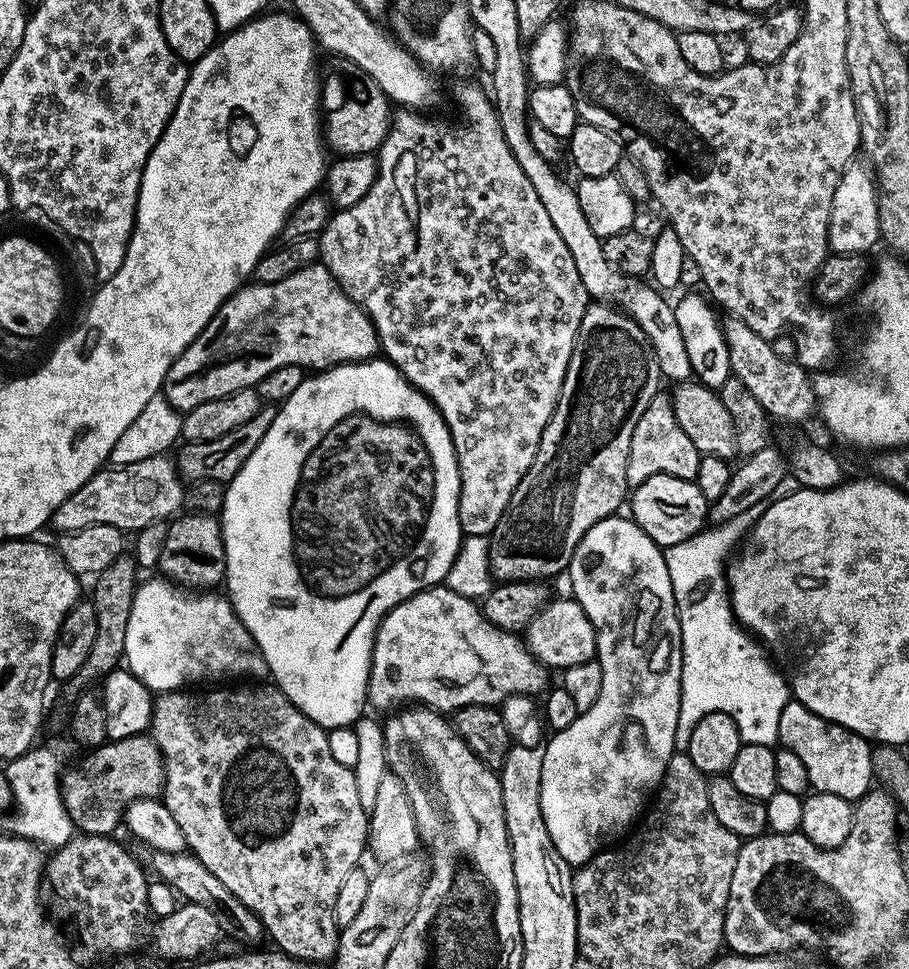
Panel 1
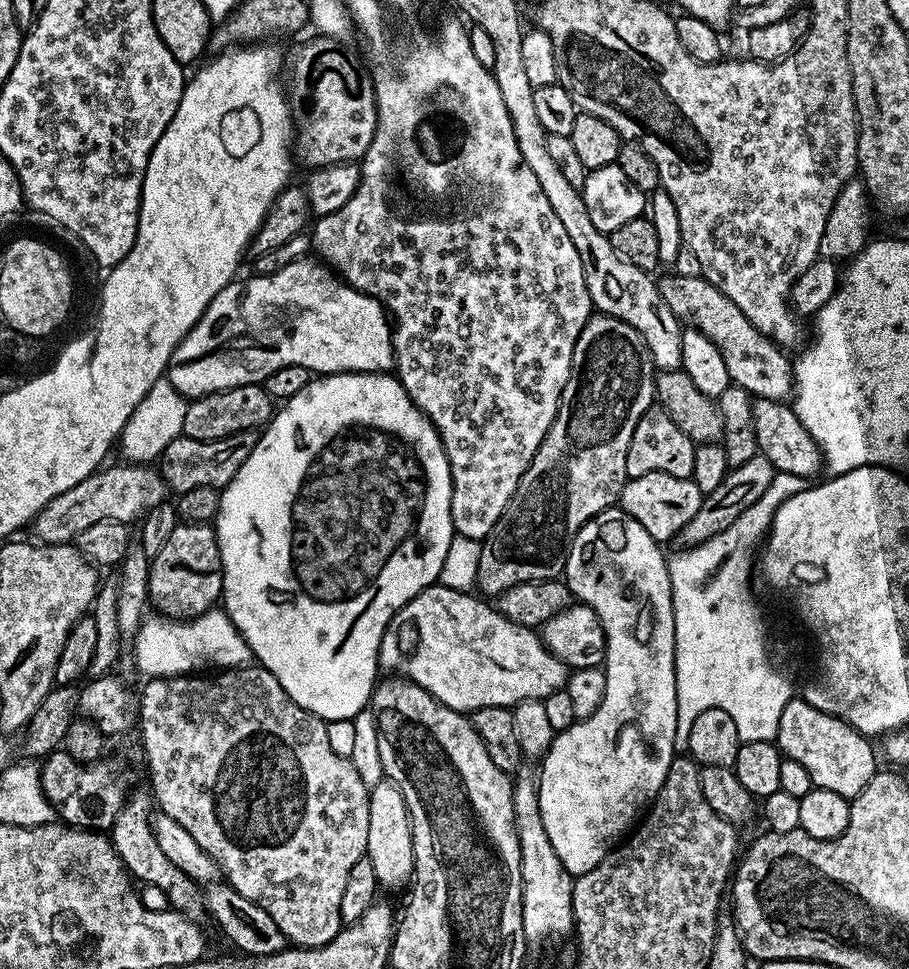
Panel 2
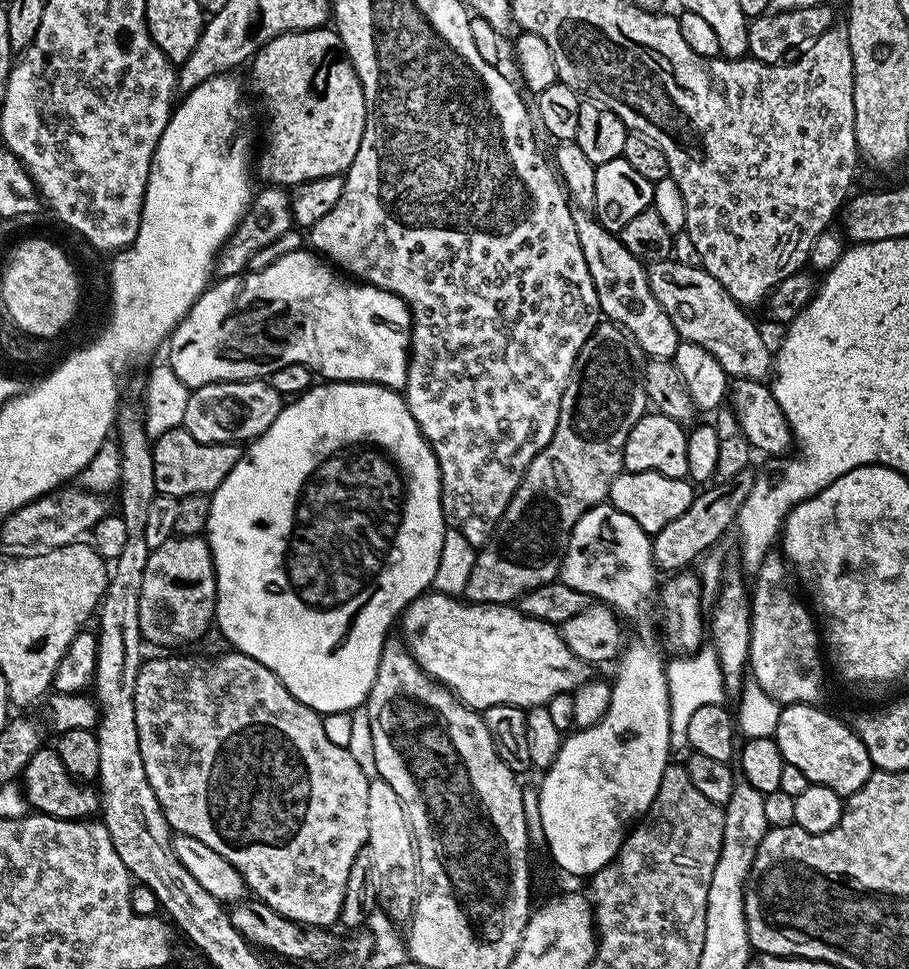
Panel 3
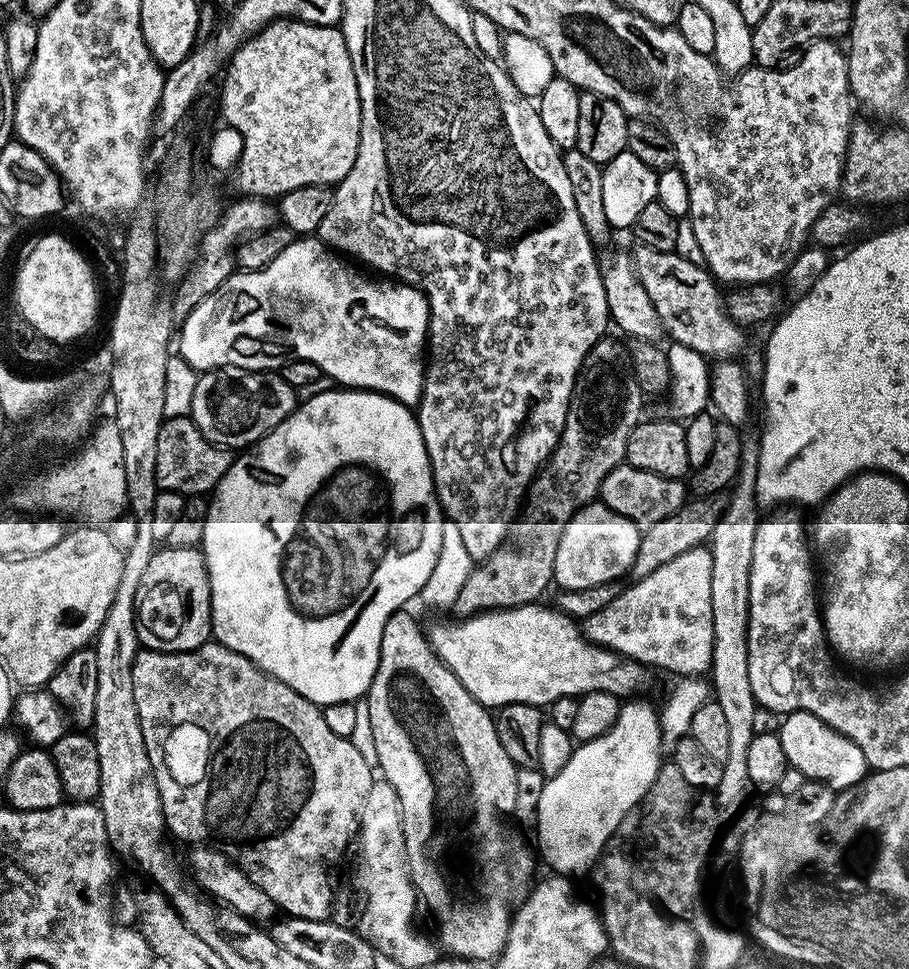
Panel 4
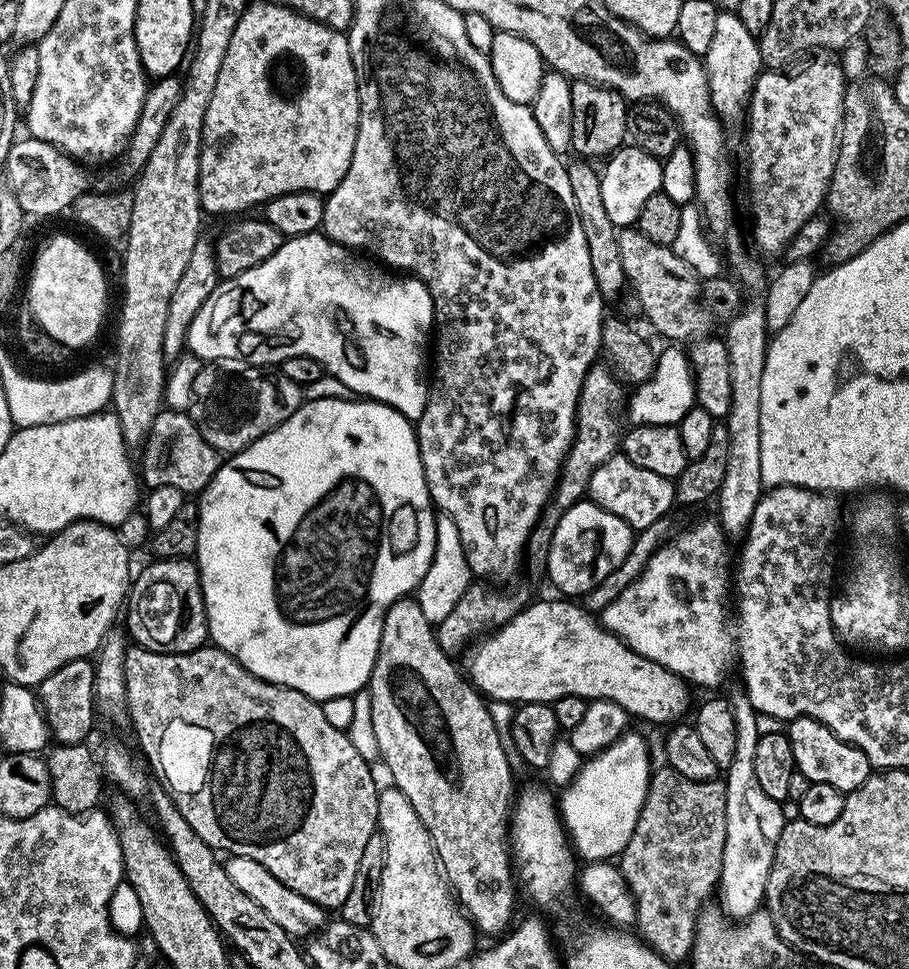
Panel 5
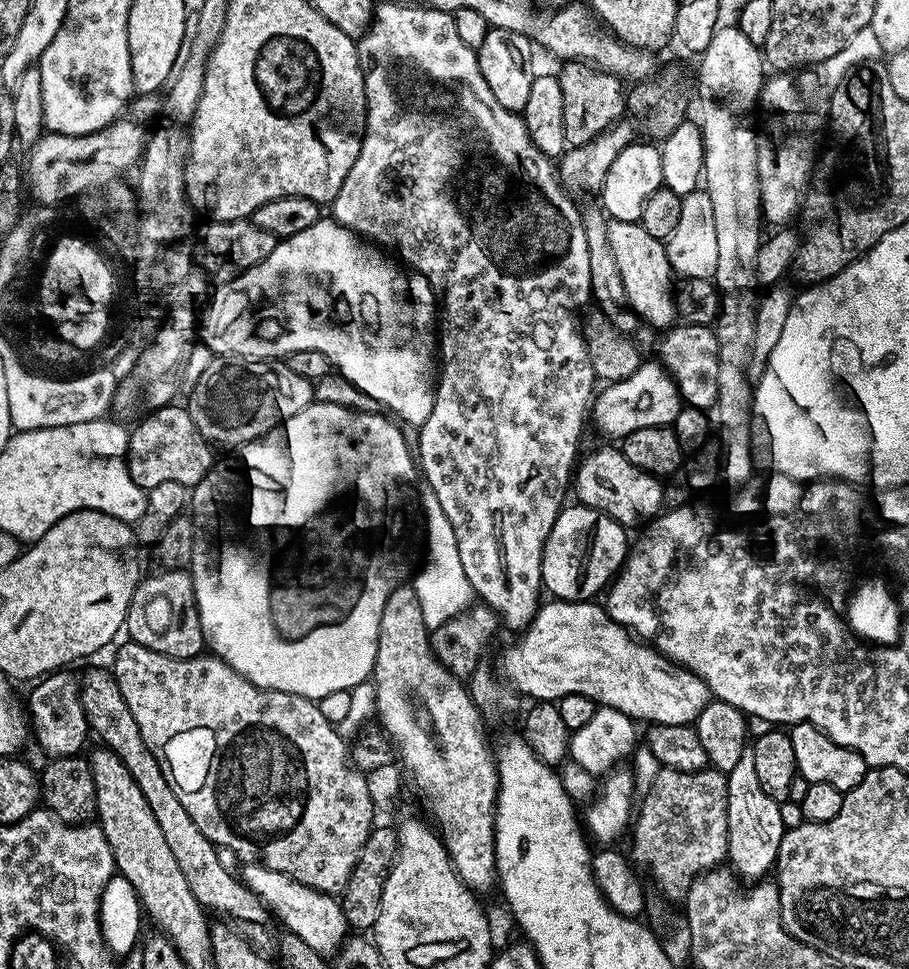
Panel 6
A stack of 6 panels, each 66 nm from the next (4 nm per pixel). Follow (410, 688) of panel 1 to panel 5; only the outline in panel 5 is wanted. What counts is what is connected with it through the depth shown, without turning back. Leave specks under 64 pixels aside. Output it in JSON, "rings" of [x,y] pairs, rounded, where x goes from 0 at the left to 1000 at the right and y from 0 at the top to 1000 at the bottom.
{"rings":[[[625,617],[612,618],[616,619],[582,622],[573,627],[563,641],[534,655],[518,670],[519,682],[516,683],[515,689],[513,688],[514,697],[518,705],[538,723],[564,722],[564,728],[571,729],[607,727],[619,718],[639,718],[648,724],[670,722],[684,729],[692,740],[700,742],[701,739],[702,742],[714,743],[717,747],[730,747],[734,743],[743,744],[748,741],[743,739],[748,739],[756,733],[759,713],[758,707],[749,698],[741,697],[737,691],[733,691],[733,687],[715,679],[706,679],[706,675],[692,669],[682,657],[667,651],[659,639],[637,622],[628,623],[625,620],[628,618]]]}

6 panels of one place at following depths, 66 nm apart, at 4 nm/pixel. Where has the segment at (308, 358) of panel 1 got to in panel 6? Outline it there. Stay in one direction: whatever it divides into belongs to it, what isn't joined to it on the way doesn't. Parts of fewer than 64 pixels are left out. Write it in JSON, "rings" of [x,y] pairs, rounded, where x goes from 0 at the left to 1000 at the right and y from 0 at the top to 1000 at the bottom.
{"rings":[[[353,225],[350,229],[345,229],[345,233],[332,237],[332,241],[323,241],[317,248],[307,249],[301,262],[297,262],[262,287],[257,287],[251,293],[241,294],[232,302],[227,321],[219,331],[219,350],[239,367],[270,367],[276,372],[301,372],[315,369],[328,361],[351,361],[354,365],[359,365],[369,383],[380,388],[389,398],[394,398],[394,402],[407,407],[407,411],[411,411],[424,422],[428,421],[426,422],[428,426],[437,425],[446,433],[443,436],[446,439],[466,438],[469,431],[473,431],[473,423],[477,423],[482,391],[482,372],[477,366],[482,359],[482,305],[481,302],[475,302],[479,301],[477,294],[469,286],[457,279],[441,275],[435,267],[431,269],[426,263],[430,264],[421,255],[406,250],[399,244],[393,244],[391,239],[386,239],[370,227]]]}

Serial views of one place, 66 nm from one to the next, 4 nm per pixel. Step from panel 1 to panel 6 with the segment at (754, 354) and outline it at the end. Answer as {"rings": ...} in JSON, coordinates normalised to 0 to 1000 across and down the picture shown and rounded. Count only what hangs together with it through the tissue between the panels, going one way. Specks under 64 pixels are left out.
{"rings":[[[699,227],[669,228],[671,257],[683,279],[692,316],[711,335],[718,334],[725,341],[734,341],[745,333],[746,323],[741,309],[741,282],[735,263],[730,257],[732,249],[718,246],[704,230]]]}

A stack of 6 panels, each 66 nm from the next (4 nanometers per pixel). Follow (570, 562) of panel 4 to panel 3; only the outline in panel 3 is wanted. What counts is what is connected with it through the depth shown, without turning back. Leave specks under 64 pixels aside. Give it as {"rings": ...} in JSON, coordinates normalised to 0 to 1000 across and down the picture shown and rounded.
{"rings":[[[666,518],[653,522],[645,530],[640,530],[640,535],[636,535],[636,539],[631,543],[629,552],[626,553],[624,562],[620,568],[620,581],[616,584],[615,598],[622,603],[631,605],[631,609],[636,609],[640,613],[655,617],[659,622],[670,624],[674,632],[681,634],[688,641],[695,640],[699,636],[704,636],[708,632],[708,627],[713,627],[719,623],[719,616],[724,611],[724,599],[722,603],[722,594],[724,595],[724,587],[719,579],[717,579],[717,559],[714,550],[706,547],[706,543],[702,543],[702,539],[697,539],[697,535],[693,535],[693,530],[684,530],[684,526],[674,524],[672,519]]]}

